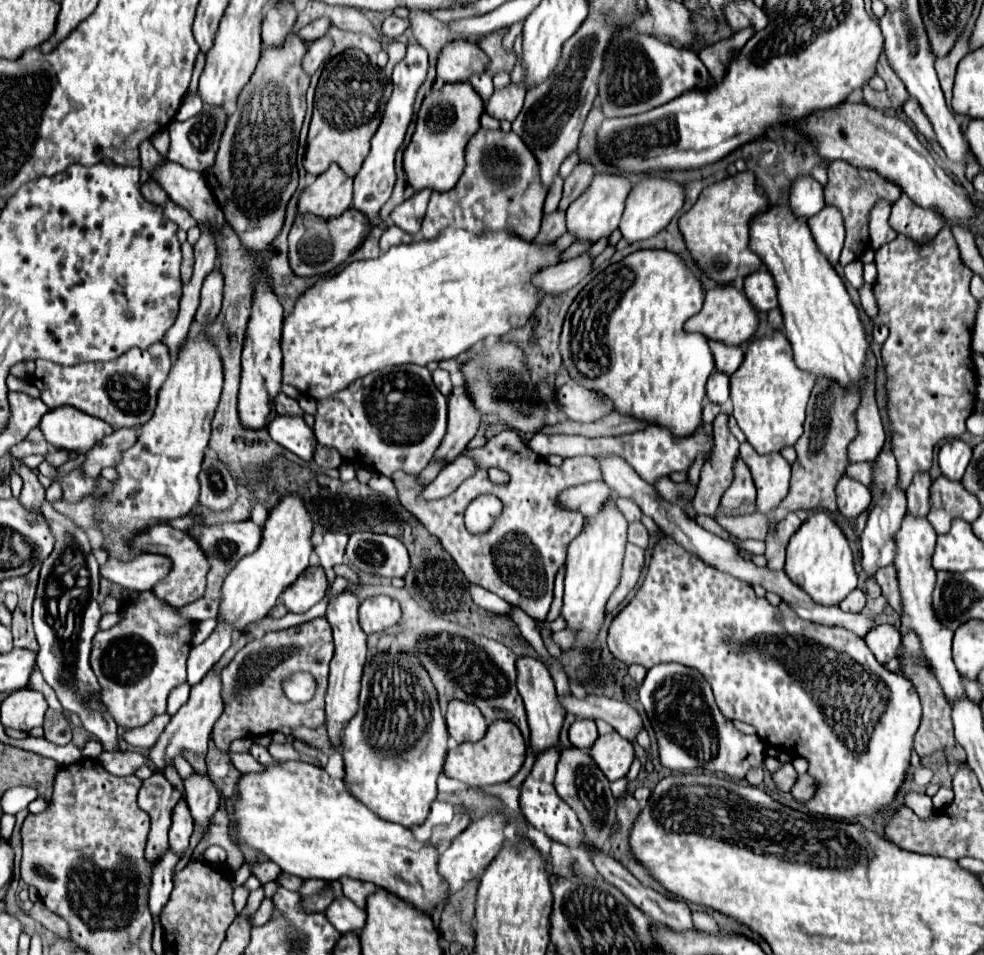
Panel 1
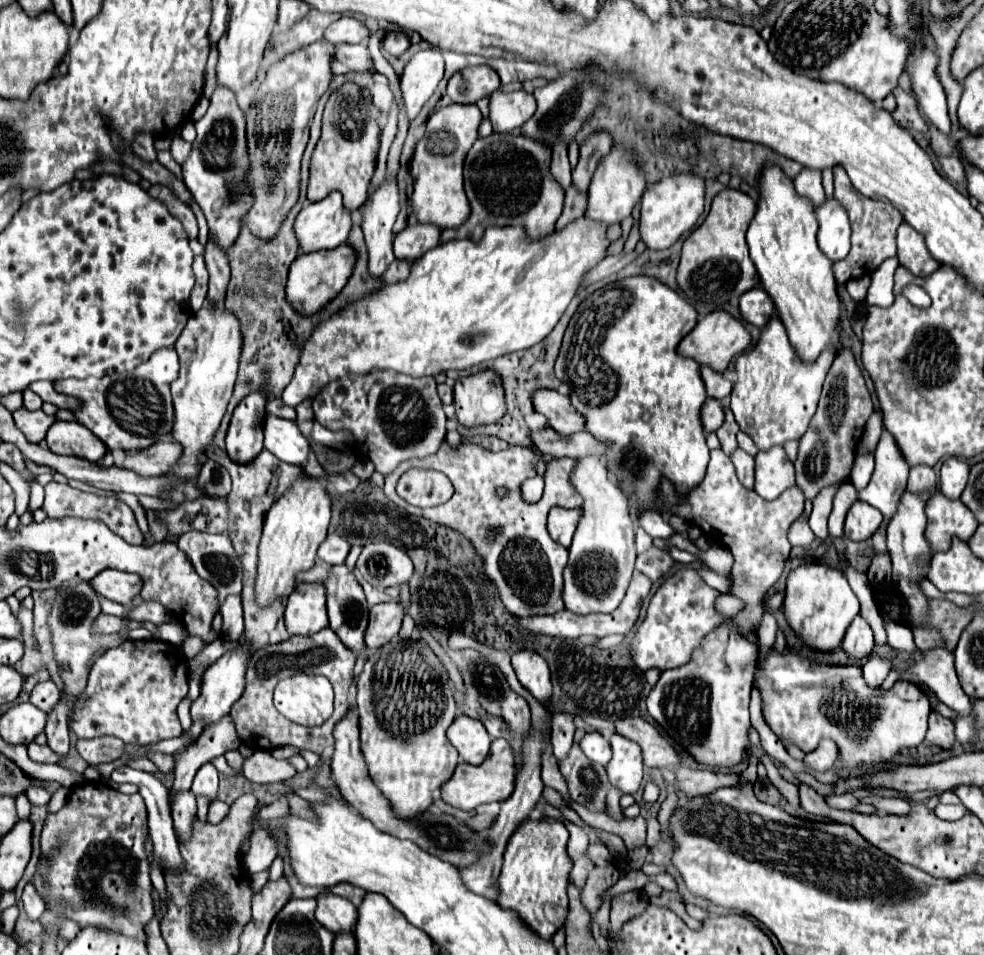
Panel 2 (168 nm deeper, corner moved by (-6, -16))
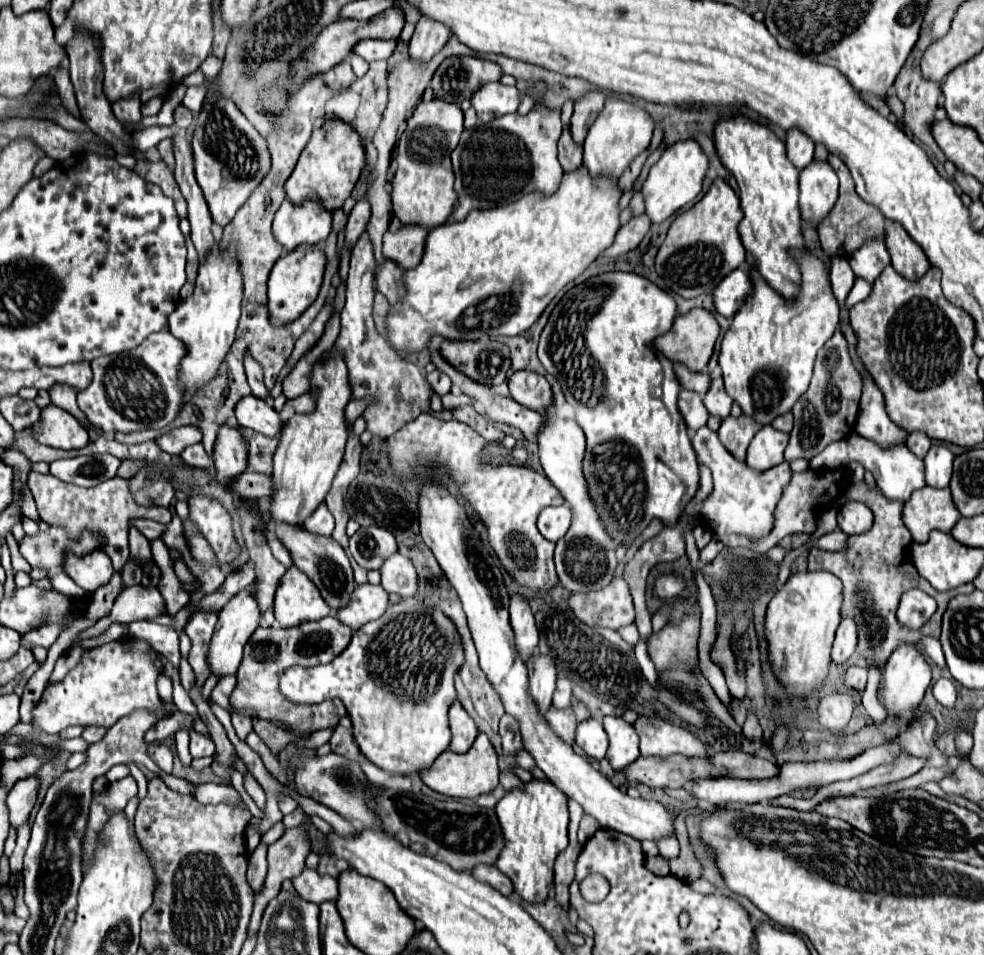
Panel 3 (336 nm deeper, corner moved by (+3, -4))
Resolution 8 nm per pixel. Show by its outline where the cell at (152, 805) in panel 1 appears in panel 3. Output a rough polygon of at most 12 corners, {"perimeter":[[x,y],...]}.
{"perimeter":[[226,676],[212,690],[212,700],[232,710],[230,698],[236,676]]}

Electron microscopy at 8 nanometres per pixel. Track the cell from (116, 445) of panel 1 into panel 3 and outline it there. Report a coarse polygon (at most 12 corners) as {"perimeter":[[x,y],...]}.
{"perimeter":[[190,426],[172,428],[156,442],[168,454],[180,454],[202,440]]}

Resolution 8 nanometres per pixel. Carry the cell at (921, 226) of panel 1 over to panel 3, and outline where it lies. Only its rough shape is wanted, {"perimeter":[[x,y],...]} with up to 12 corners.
{"perimeter":[[886,224],[892,266],[910,282],[920,280],[930,262],[906,230]]}

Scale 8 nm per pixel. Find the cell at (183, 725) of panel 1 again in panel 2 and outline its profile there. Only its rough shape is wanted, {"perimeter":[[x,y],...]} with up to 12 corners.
{"perimeter":[[247,644],[213,662],[191,704],[203,728],[231,712],[245,688]]}

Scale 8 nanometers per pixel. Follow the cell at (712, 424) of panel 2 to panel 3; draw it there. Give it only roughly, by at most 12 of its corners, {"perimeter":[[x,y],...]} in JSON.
{"perimeter":[[690,390],[678,396],[678,410],[690,432],[706,426],[708,410]]}

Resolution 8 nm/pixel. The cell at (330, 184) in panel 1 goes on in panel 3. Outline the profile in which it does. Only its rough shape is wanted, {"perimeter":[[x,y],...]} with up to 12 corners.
{"perimeter":[[284,200],[272,234],[286,250],[324,242],[332,214]]}

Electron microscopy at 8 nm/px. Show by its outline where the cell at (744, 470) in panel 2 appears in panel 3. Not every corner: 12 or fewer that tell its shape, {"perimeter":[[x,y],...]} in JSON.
{"perimeter":[[728,416],[718,436],[740,460],[758,428],[756,420]]}

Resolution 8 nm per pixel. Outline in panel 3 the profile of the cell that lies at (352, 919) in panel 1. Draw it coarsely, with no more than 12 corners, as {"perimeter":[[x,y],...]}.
{"perimeter":[[304,868],[292,880],[296,892],[314,904],[338,898],[332,876]]}

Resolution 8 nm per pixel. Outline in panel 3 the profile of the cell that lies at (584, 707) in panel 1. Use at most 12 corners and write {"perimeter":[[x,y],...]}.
{"perimeter":[[640,716],[642,756],[706,758],[706,744],[682,726]]}

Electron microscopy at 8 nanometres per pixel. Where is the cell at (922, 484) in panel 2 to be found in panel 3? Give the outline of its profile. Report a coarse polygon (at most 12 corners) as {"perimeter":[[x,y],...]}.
{"perimeter":[[910,432],[906,444],[924,458],[932,440],[926,432]]}

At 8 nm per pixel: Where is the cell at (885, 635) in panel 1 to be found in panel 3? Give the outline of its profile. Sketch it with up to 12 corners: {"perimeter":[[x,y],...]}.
{"perimeter":[[852,666],[844,674],[844,684],[850,690],[866,686],[868,670]]}

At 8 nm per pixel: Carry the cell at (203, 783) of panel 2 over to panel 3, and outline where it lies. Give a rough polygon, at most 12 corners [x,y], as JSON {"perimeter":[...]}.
{"perimeter":[[190,730],[190,754],[194,758],[214,754],[210,736]]}

